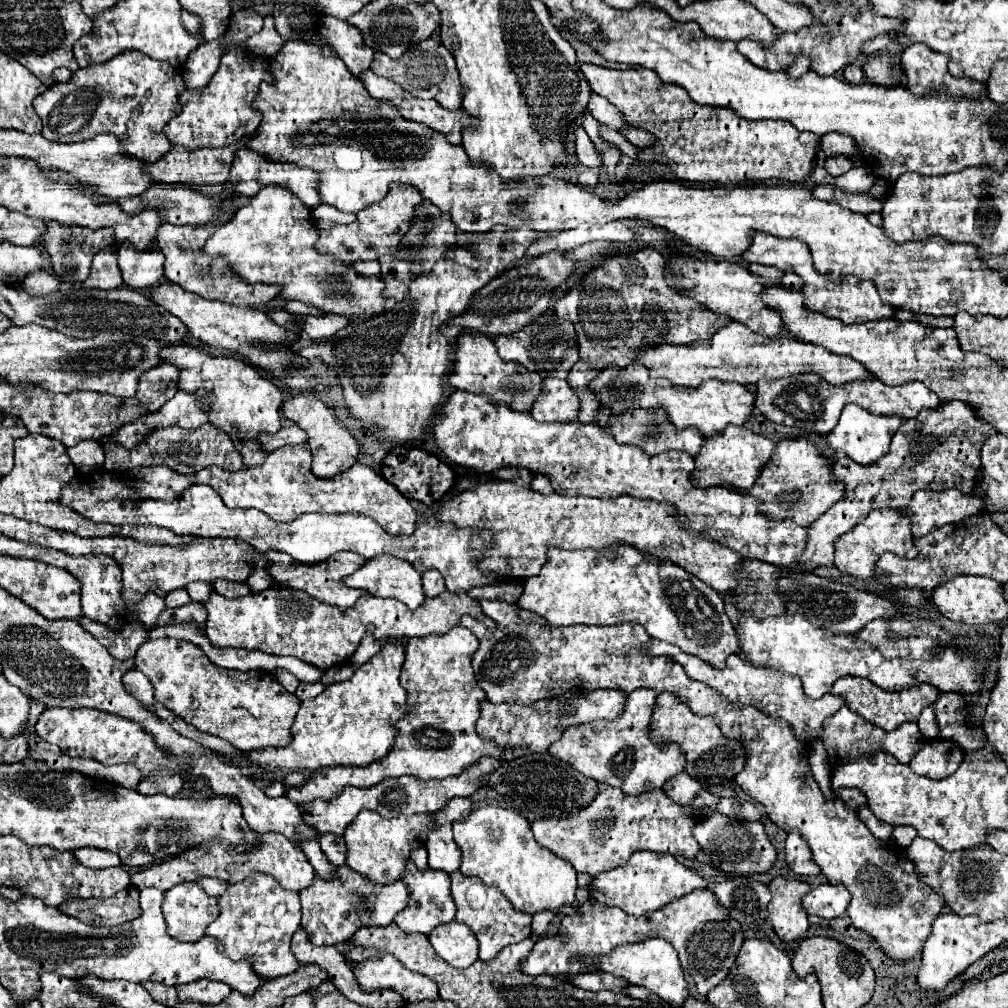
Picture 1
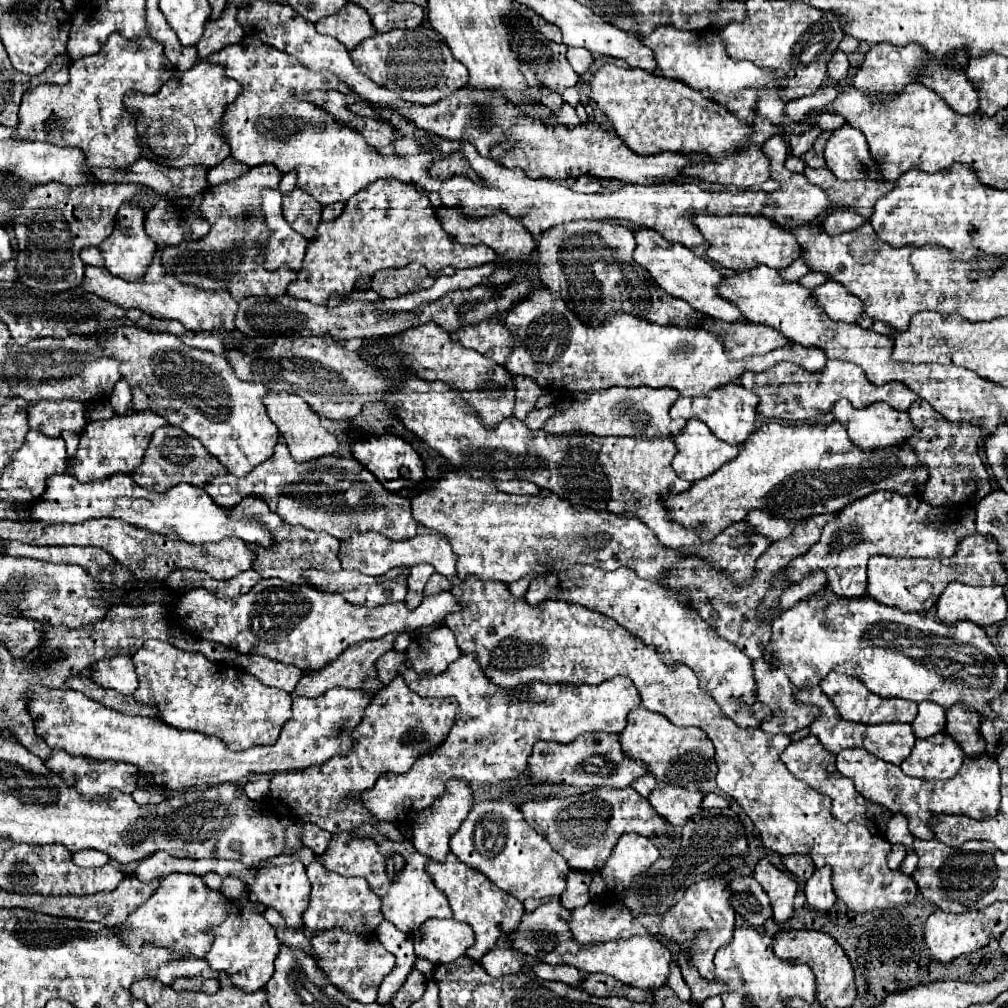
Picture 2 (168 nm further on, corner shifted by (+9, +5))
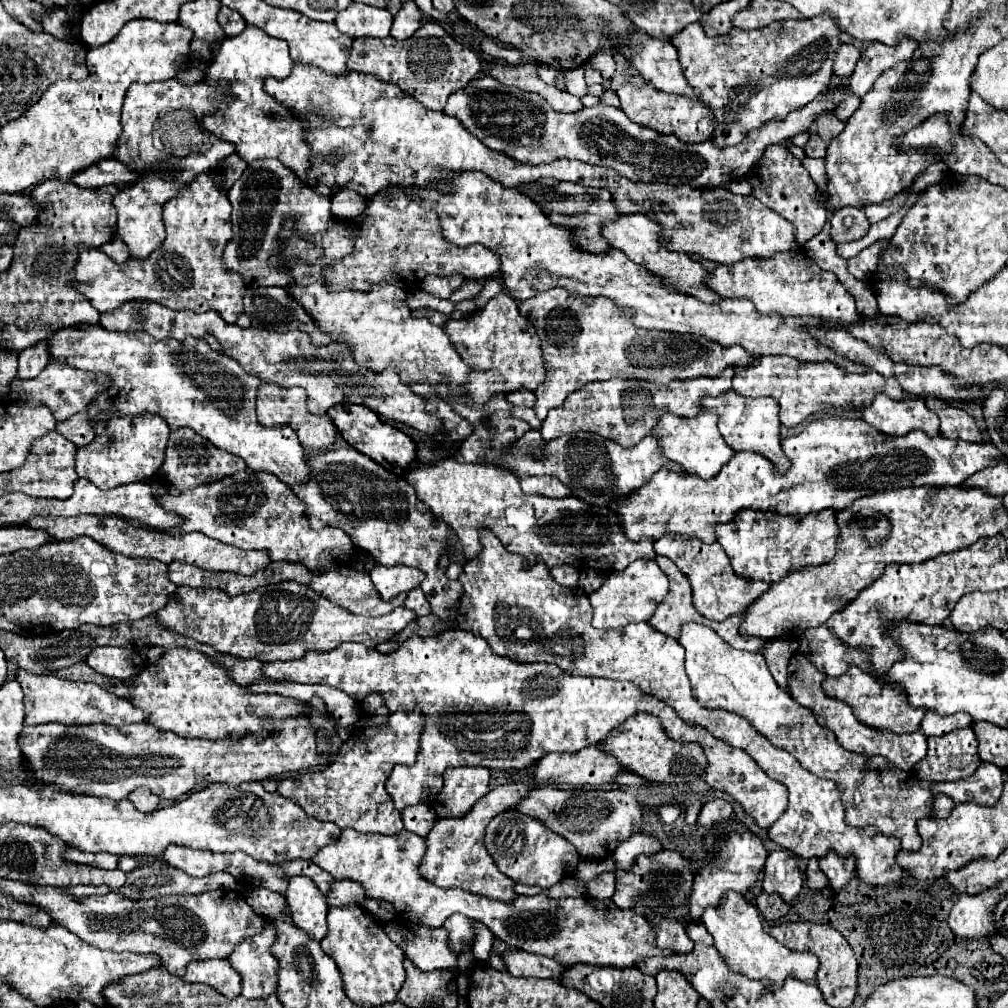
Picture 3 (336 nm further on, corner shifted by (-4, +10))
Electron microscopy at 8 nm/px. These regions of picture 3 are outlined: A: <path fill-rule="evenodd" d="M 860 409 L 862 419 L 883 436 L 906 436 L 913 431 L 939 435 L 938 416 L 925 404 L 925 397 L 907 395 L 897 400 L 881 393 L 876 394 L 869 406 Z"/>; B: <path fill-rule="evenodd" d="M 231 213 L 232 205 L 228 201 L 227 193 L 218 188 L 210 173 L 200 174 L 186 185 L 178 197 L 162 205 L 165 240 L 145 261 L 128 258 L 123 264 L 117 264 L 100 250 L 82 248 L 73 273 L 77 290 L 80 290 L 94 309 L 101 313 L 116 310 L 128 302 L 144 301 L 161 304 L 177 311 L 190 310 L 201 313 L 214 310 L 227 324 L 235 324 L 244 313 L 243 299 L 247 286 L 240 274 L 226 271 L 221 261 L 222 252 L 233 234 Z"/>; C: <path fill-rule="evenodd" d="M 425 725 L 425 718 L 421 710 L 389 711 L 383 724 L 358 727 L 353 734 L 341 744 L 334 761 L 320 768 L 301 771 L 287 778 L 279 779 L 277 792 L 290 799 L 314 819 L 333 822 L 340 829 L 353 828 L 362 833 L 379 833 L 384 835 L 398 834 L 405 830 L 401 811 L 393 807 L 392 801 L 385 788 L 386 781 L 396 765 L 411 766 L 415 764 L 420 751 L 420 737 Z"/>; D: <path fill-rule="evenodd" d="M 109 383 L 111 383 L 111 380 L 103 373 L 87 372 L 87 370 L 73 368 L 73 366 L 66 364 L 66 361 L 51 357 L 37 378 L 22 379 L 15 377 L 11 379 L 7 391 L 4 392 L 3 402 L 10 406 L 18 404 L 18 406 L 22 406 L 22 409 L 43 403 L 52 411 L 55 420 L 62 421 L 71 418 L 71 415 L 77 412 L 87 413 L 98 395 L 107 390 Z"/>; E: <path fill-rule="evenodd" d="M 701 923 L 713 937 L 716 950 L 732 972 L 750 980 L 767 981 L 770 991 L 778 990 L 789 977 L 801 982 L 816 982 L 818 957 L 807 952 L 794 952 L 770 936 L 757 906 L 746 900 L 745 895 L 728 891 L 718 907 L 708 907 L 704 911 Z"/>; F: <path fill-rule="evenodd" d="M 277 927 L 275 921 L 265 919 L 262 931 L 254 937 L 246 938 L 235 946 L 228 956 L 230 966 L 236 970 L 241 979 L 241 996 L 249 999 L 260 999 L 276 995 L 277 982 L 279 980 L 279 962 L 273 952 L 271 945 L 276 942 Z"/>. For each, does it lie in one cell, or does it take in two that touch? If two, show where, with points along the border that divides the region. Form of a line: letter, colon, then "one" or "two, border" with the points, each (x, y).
A: one
B: one
C: one
D: one
E: one
F: one

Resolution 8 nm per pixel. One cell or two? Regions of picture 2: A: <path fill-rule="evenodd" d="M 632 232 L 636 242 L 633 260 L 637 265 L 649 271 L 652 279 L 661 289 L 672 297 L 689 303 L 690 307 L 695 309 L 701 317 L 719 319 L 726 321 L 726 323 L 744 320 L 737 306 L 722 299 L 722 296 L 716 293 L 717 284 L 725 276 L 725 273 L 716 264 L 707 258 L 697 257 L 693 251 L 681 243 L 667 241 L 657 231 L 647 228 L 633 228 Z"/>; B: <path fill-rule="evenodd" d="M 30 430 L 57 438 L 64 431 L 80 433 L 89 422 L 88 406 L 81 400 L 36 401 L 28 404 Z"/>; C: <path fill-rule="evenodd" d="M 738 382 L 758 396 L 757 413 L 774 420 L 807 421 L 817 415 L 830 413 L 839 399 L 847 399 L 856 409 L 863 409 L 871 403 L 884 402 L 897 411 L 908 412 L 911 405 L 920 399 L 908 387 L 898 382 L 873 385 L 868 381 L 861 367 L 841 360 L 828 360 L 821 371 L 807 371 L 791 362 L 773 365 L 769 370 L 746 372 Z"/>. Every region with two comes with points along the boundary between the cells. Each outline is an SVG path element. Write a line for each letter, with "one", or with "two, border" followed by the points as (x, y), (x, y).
A: one
B: one
C: one

